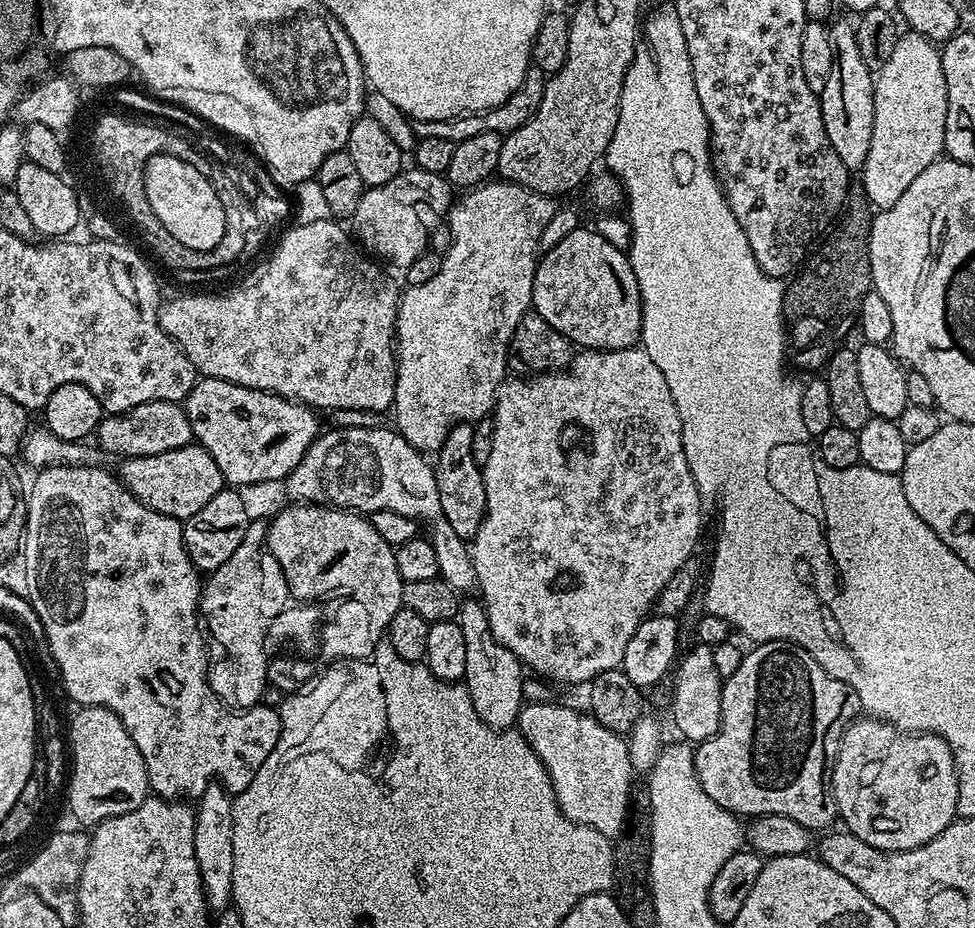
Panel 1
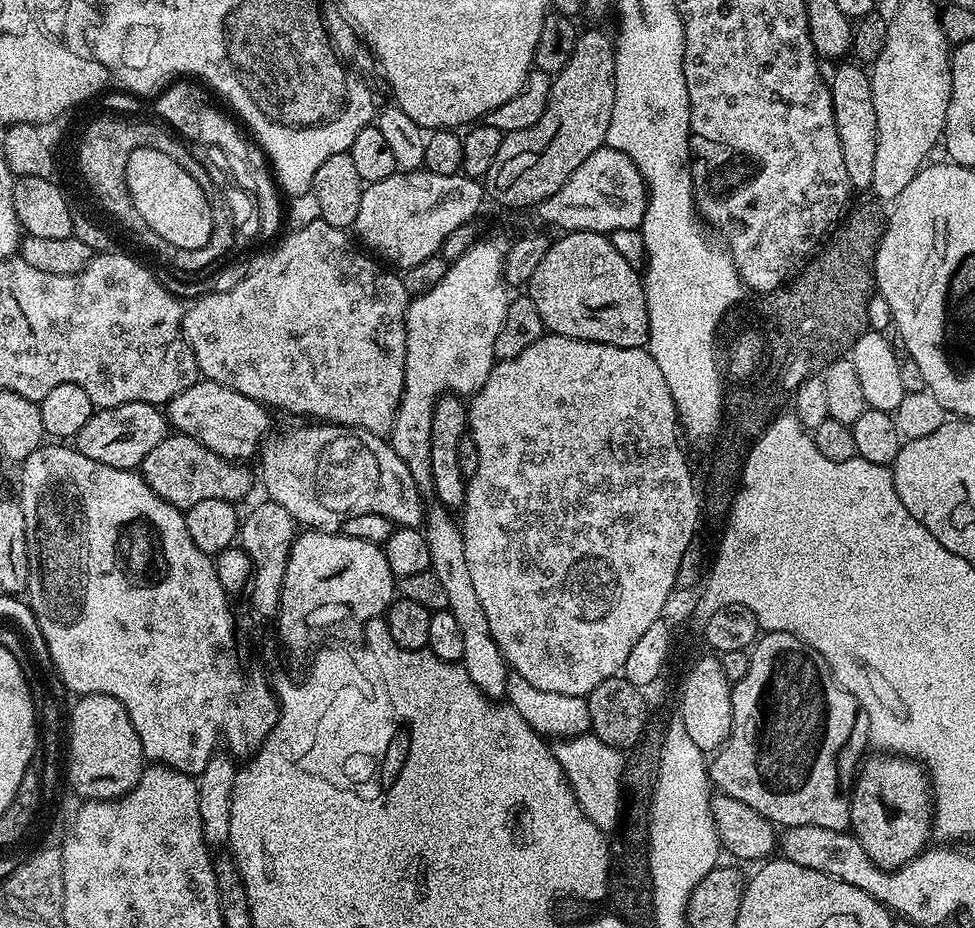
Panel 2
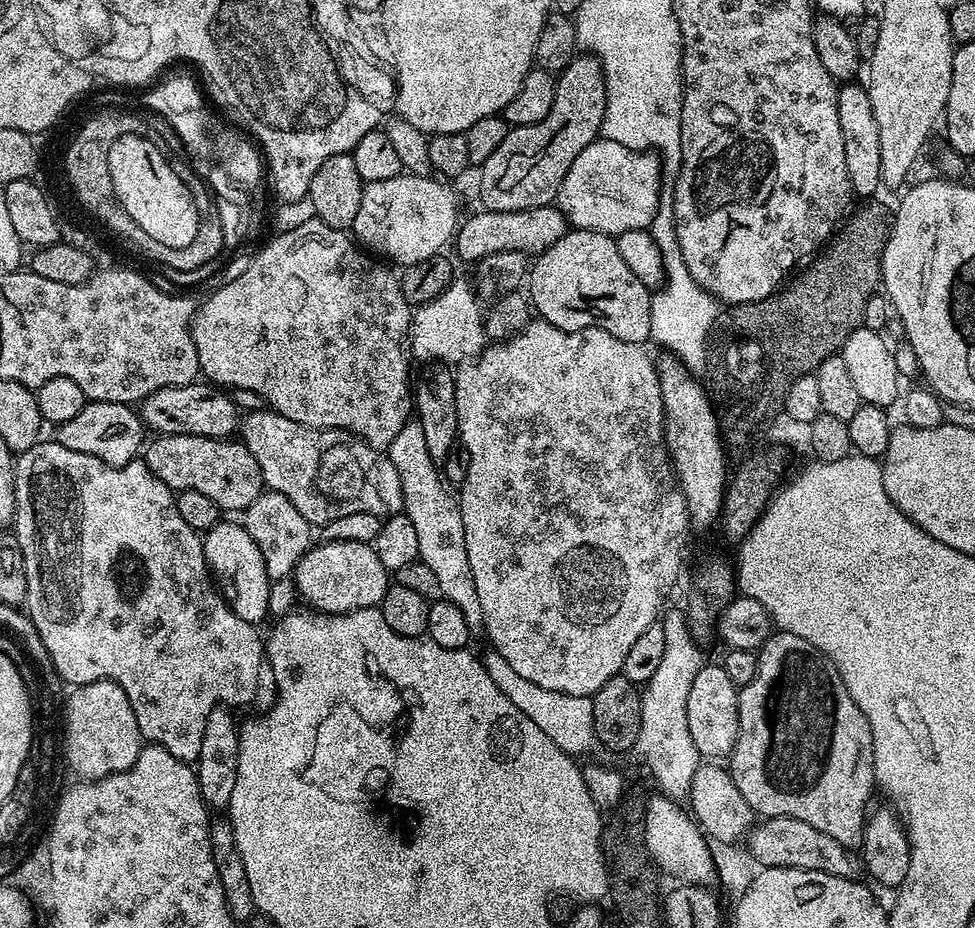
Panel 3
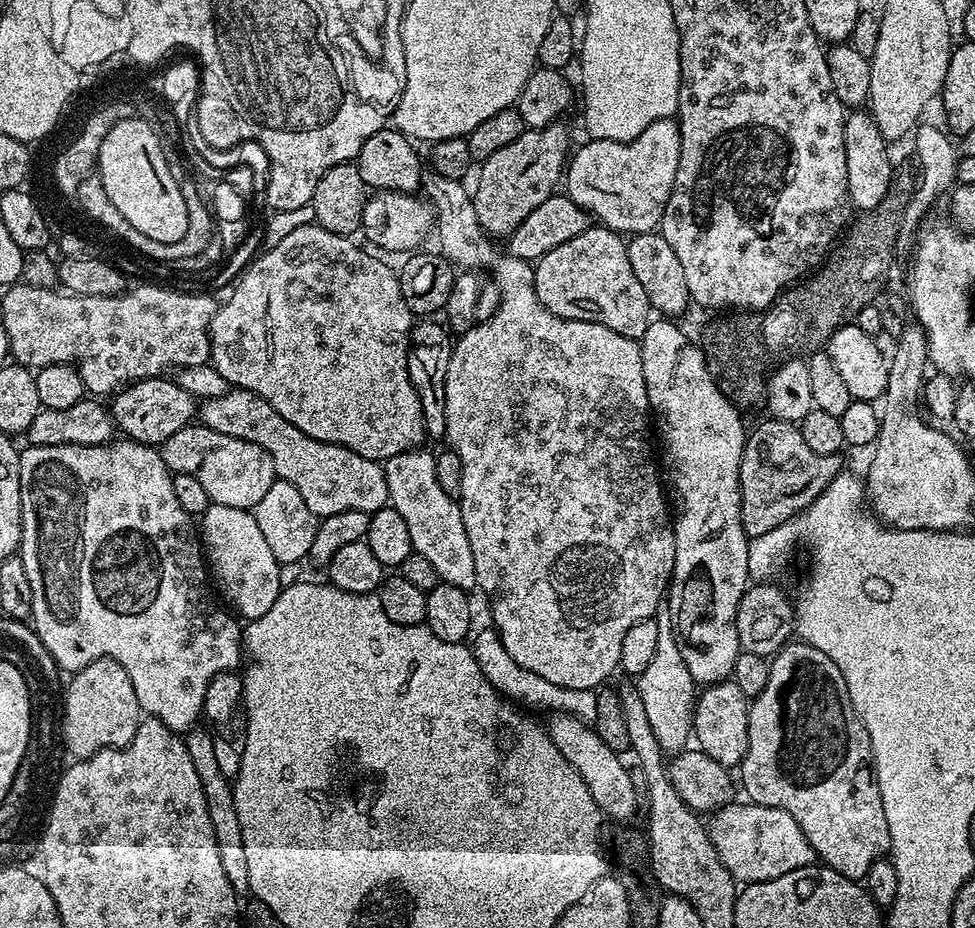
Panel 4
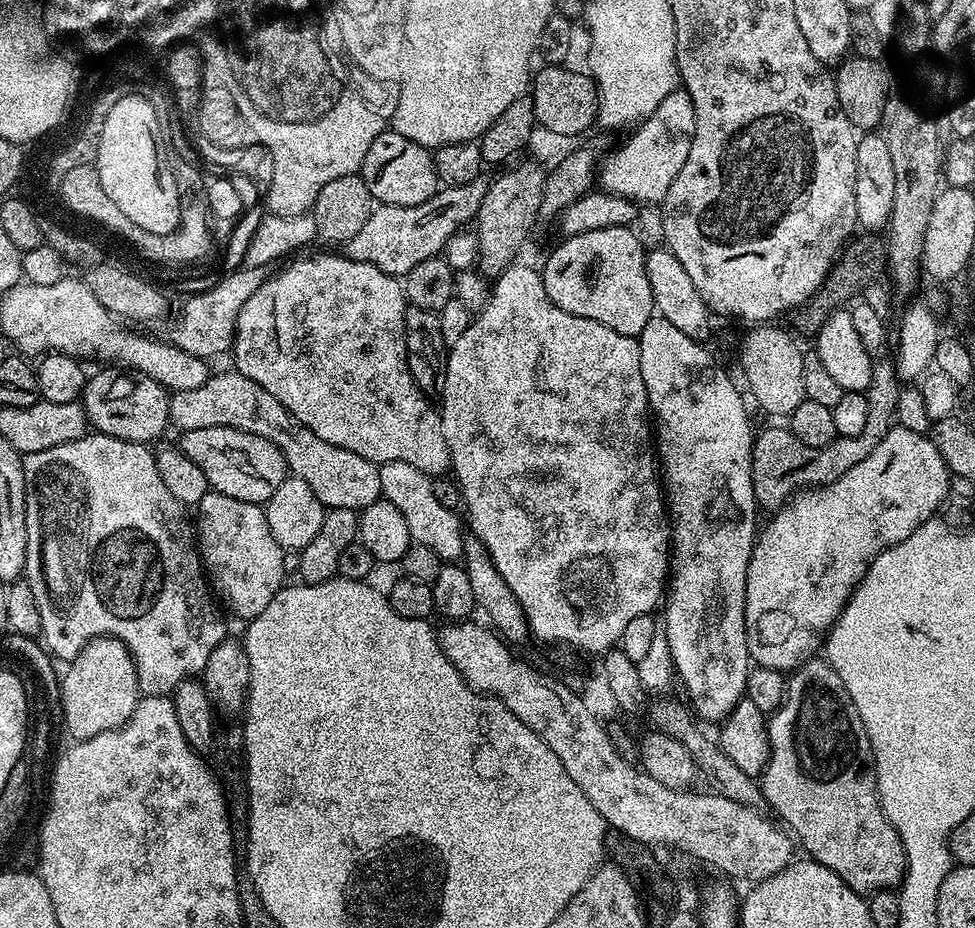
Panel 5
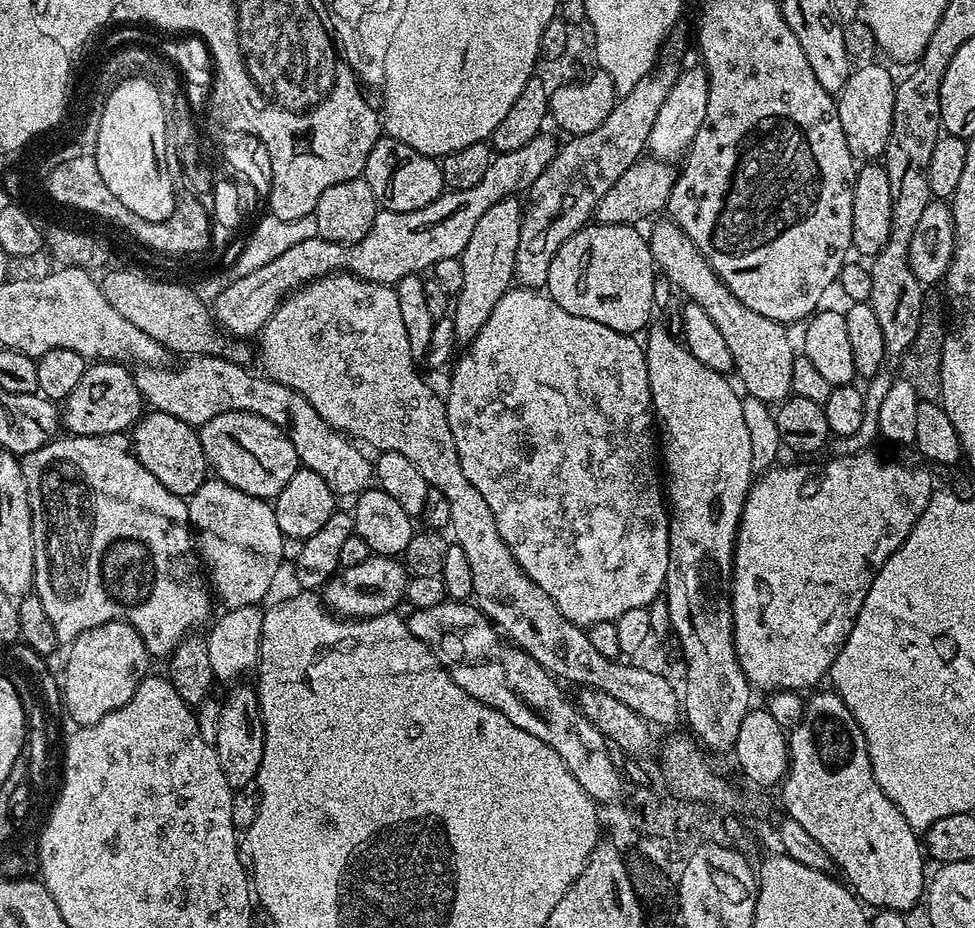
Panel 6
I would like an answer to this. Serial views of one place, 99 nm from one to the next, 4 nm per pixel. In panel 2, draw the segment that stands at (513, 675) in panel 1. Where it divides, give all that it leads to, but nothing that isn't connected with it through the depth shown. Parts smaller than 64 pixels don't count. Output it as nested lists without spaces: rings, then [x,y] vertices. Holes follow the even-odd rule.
[[[436,502],[427,509],[424,537],[430,548],[430,571],[442,582],[448,599],[447,611],[454,614],[458,622],[458,630],[462,630],[463,666],[470,680],[490,698],[500,698],[507,690],[507,678],[510,669],[504,655],[498,650],[498,642],[490,634],[490,622],[486,622],[486,613],[482,611],[482,602],[474,590],[474,582],[470,579],[470,566],[466,566],[466,546],[464,534],[451,511],[443,504]]]

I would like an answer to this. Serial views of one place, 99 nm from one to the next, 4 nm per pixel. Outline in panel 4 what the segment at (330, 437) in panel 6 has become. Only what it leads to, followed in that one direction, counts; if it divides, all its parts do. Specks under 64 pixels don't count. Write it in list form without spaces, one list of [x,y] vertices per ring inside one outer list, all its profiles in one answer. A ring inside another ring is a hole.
[[[229,387],[226,394],[199,405],[198,420],[210,430],[262,446],[262,450],[272,456],[277,477],[296,487],[317,518],[342,514],[342,510],[362,510],[371,514],[388,504],[384,469],[377,461],[362,458],[340,444],[327,444],[302,434],[298,426],[286,422],[286,418],[256,392]]]

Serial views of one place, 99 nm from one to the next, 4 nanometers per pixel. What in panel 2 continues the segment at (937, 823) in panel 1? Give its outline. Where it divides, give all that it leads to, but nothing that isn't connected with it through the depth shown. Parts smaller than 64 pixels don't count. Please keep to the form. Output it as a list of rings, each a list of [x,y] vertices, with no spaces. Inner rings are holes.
[[[872,755],[861,763],[852,786],[850,831],[877,866],[901,868],[925,851],[928,836],[930,840],[934,807],[930,776],[925,765],[909,757]]]

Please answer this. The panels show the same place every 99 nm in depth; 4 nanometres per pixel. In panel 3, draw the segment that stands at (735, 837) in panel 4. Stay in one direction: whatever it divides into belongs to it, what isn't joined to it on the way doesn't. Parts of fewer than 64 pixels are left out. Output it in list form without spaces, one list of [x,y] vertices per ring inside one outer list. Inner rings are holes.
[[[770,816],[761,819],[746,837],[746,851],[761,863],[762,868],[797,868],[798,870],[818,870],[822,874],[834,874],[849,878],[859,877],[862,860],[849,845],[834,842],[822,830],[806,826],[798,818]]]

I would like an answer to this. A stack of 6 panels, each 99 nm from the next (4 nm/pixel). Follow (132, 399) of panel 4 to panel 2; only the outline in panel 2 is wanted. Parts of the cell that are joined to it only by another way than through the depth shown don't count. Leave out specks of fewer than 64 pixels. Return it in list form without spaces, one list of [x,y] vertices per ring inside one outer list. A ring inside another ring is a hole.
[[[199,379],[182,394],[178,394],[166,405],[168,423],[181,436],[200,440],[202,446],[214,450],[214,454],[228,460],[248,462],[262,447],[262,441],[269,435],[269,409],[251,400],[246,394],[230,386],[222,386],[213,380]]]

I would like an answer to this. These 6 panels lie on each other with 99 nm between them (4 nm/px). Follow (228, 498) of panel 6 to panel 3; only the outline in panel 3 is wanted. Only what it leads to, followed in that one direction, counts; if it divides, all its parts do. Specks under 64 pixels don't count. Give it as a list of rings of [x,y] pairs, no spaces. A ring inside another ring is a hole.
[[[240,522],[215,524],[203,533],[202,539],[204,557],[224,601],[232,607],[234,614],[238,614],[238,618],[242,618],[242,622],[263,625],[264,618],[269,615],[268,603],[271,592],[266,553],[258,550],[258,542],[250,538],[250,534]]]

